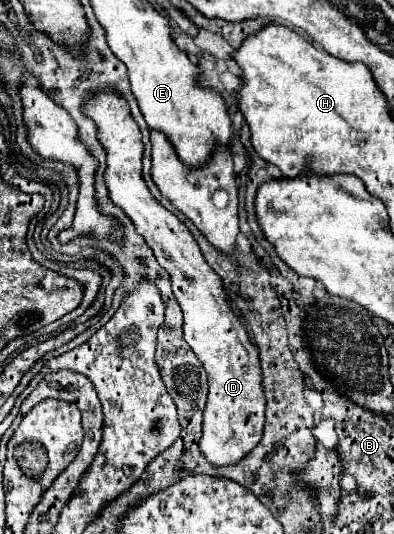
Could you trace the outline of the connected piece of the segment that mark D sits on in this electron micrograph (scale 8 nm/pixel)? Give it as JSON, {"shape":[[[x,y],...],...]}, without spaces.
{"shape":[[[106,91],[90,97],[84,113],[98,125],[98,139],[108,153],[108,167],[104,175],[110,199],[132,219],[136,231],[146,239],[158,263],[170,273],[174,297],[184,311],[184,341],[208,373],[210,391],[204,407],[200,451],[216,467],[238,463],[258,445],[264,429],[266,401],[258,349],[252,343],[238,307],[234,307],[234,301],[226,295],[222,281],[206,263],[188,227],[166,207],[162,207],[148,191],[142,179],[142,135],[130,117],[126,101],[120,95]]]}

